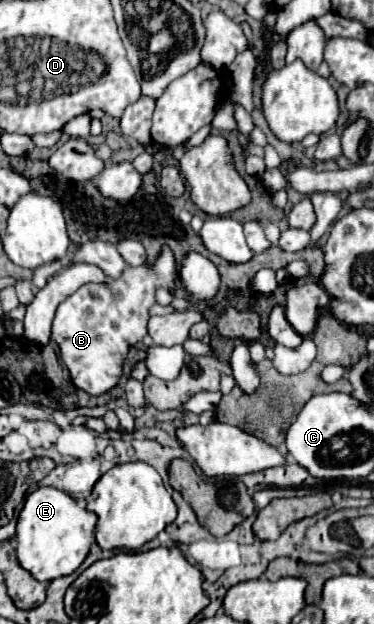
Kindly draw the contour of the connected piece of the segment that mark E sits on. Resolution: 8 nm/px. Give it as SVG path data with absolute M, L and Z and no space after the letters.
M51 486L37 488L27 496L17 518L17 560L39 582L73 574L95 542L95 524L97 514L81 508L67 492Z

